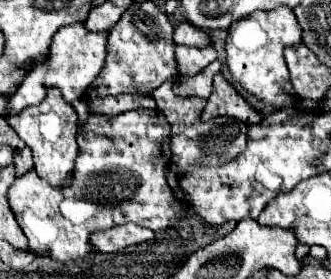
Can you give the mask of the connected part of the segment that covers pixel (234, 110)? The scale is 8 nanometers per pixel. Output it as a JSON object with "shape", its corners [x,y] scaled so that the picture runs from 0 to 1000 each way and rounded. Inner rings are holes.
{"shape":[[[650,269],[644,283],[644,326],[625,355],[613,427],[644,427],[662,412],[704,419],[746,448],[789,434],[789,412],[698,312],[698,297],[674,269]]]}

